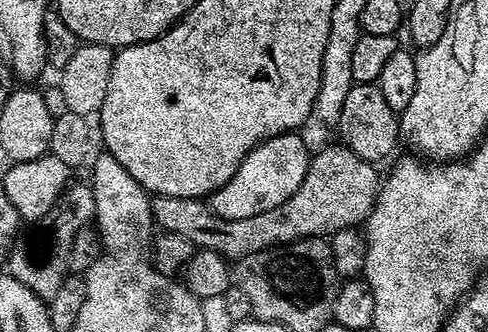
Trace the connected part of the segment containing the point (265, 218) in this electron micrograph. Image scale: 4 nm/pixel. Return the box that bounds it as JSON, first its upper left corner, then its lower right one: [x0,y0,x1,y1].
[153,145,379,261]

